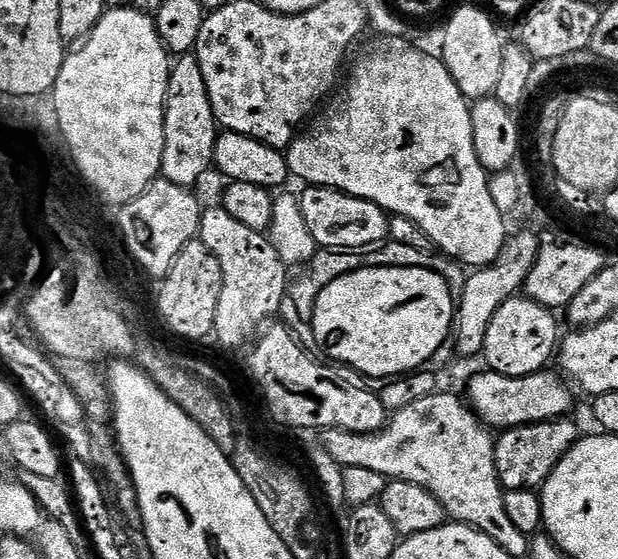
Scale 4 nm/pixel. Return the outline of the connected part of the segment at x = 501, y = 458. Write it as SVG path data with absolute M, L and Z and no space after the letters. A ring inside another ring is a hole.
M569 417L554 418L551 422L533 422L514 426L497 435L494 443L496 452L496 472L505 491L537 491L546 483L548 476L556 468L562 457L578 442L580 431Z

